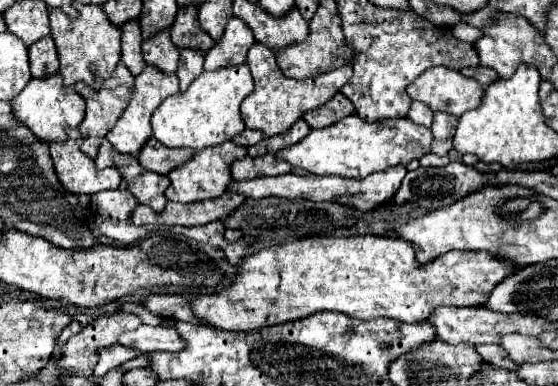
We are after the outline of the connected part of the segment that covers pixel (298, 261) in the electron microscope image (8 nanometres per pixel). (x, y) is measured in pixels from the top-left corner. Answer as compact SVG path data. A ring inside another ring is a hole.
M319 236L303 238L289 244L269 246L257 254L245 256L239 264L241 274L235 282L215 294L199 294L191 300L191 308L199 318L223 330L257 330L273 324L285 324L291 320L305 318L321 310L341 312L359 320L371 320L377 316L395 318L401 322L423 322L439 306L481 306L491 296L493 288L501 284L507 276L521 270L519 264L511 260L499 260L489 252L449 252L439 260L429 264L419 264L415 260L415 248L403 238L387 236Z

